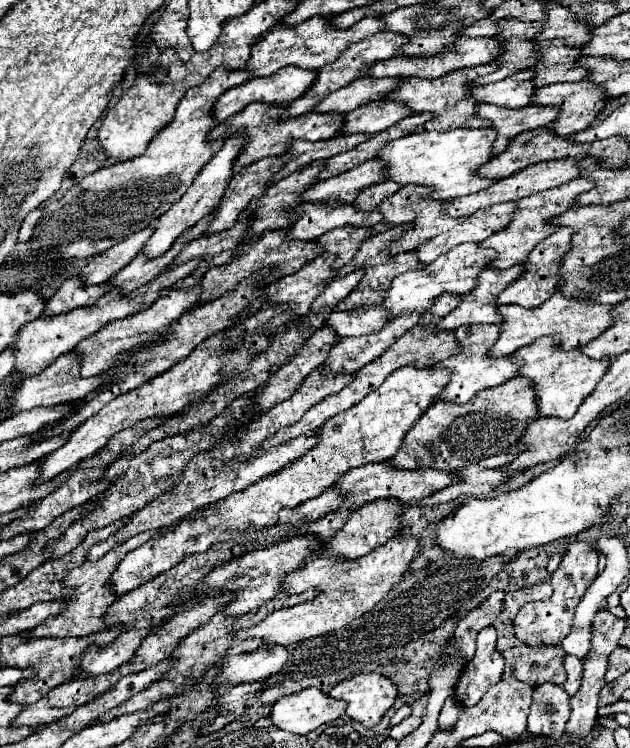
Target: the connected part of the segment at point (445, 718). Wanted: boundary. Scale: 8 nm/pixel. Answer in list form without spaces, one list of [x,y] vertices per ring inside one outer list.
[[[449,696],[445,700],[445,706],[441,708],[441,714],[439,714],[439,728],[451,730],[451,726],[455,726],[455,722],[459,718],[459,712],[461,712],[461,704],[453,696]]]

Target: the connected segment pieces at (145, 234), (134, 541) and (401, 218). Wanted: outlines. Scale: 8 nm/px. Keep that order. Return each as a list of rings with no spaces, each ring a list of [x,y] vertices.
[[[147,226],[147,230],[139,230],[139,232],[131,234],[131,238],[125,238],[117,246],[105,250],[97,258],[93,258],[93,262],[87,264],[81,272],[81,278],[85,280],[85,284],[93,286],[93,284],[107,282],[111,276],[115,276],[119,270],[123,270],[123,266],[127,266],[141,252],[143,242],[147,242],[147,238],[151,238],[149,226]]]
[[[163,528],[159,530],[151,530],[151,532],[143,532],[143,534],[137,534],[133,538],[129,538],[127,542],[115,546],[115,550],[111,550],[109,554],[105,554],[101,560],[97,562],[85,562],[83,566],[75,568],[69,572],[69,576],[65,576],[63,584],[69,586],[69,588],[75,588],[73,596],[67,598],[67,608],[63,614],[55,616],[55,618],[49,618],[45,624],[37,626],[35,630],[31,630],[29,634],[33,638],[41,638],[41,636],[51,636],[51,638],[69,638],[69,636],[89,636],[93,632],[101,632],[101,630],[107,630],[109,626],[105,624],[105,616],[107,616],[107,610],[111,608],[113,602],[117,602],[119,598],[115,598],[115,594],[111,594],[111,574],[115,572],[115,566],[119,566],[119,562],[123,560],[123,554],[129,554],[131,550],[143,546],[143,542],[151,540],[151,538],[159,538],[159,534],[163,534]]]
[[[403,186],[397,194],[393,194],[391,198],[383,200],[377,210],[383,214],[383,220],[391,226],[397,226],[397,224],[411,224],[409,230],[403,232],[403,236],[399,238],[399,242],[393,242],[391,244],[391,254],[399,254],[403,250],[415,250],[415,246],[435,238],[437,234],[441,232],[447,232],[451,230],[453,226],[457,226],[459,222],[463,222],[463,218],[451,218],[443,208],[445,208],[445,200],[433,200],[433,198],[427,198],[427,194],[431,194],[431,190],[427,190],[427,186]]]

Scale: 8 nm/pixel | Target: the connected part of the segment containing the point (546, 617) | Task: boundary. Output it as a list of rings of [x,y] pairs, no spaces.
[[[573,542],[567,548],[559,568],[551,576],[551,586],[553,586],[551,598],[547,598],[543,602],[529,602],[517,612],[515,622],[513,622],[515,636],[523,644],[535,646],[535,648],[561,644],[561,640],[573,630],[575,606],[587,592],[587,586],[591,586],[591,580],[595,580],[595,578],[597,578],[597,550],[585,542]]]

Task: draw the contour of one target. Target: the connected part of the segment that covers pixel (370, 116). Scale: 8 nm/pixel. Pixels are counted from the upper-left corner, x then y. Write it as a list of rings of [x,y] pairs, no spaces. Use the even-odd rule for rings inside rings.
[[[369,102],[365,106],[359,106],[357,110],[345,114],[343,134],[363,132],[363,134],[377,134],[381,130],[387,130],[395,122],[401,122],[403,118],[413,116],[407,112],[407,106],[403,102]]]

